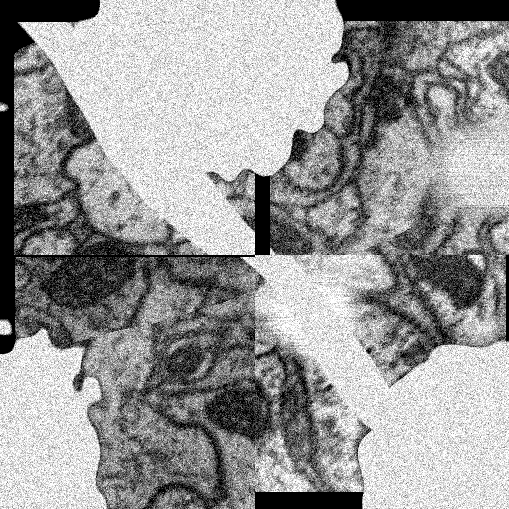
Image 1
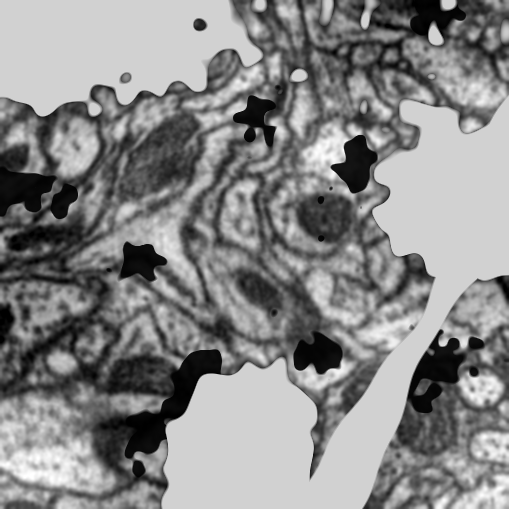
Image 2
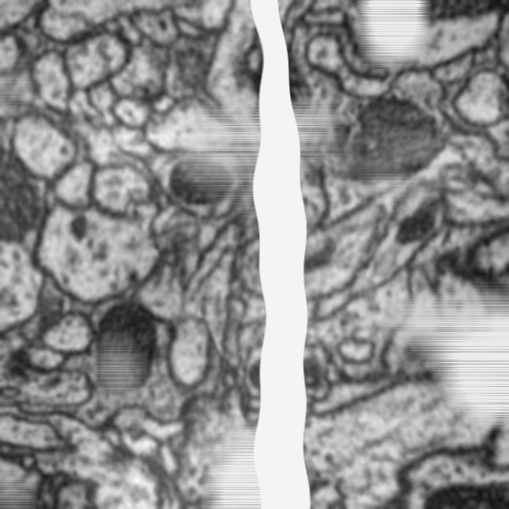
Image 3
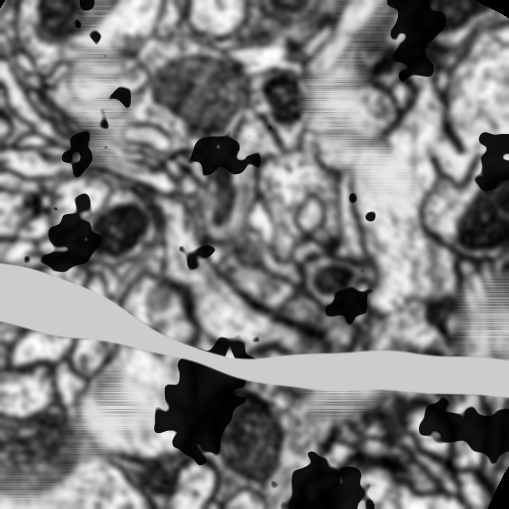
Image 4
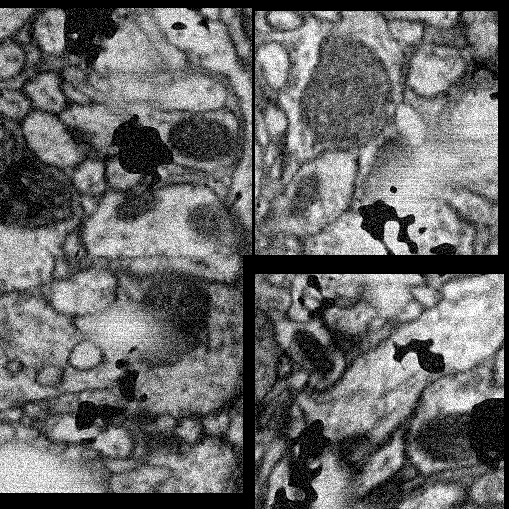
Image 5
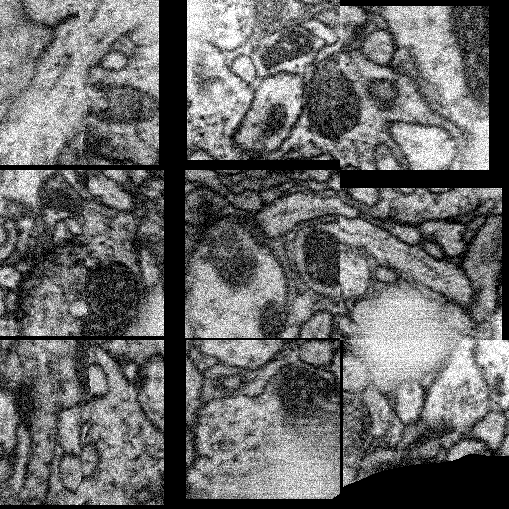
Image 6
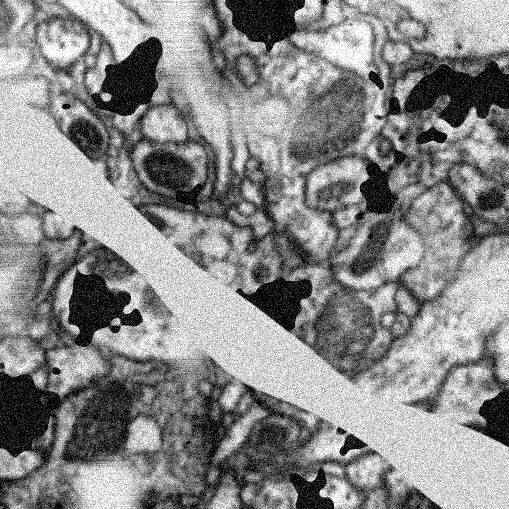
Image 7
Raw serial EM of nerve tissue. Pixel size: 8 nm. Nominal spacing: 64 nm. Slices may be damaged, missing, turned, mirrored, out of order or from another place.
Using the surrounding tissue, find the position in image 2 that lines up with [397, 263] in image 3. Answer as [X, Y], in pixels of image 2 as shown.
[163, 293]

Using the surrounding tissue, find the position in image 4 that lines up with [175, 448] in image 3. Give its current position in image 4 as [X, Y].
[349, 435]

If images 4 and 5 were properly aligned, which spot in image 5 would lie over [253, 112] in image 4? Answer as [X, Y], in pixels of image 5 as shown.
[353, 161]

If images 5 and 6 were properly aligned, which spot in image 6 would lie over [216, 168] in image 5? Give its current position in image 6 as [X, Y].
[293, 248]

